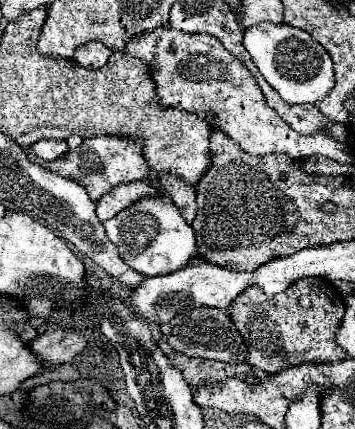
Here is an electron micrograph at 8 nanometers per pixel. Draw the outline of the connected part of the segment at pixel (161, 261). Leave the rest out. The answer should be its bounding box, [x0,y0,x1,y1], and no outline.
[103,190,197,276]

